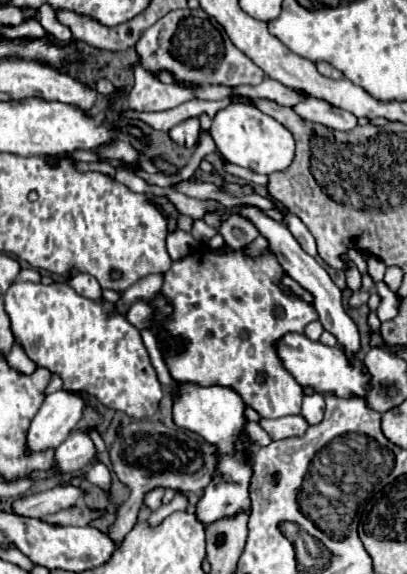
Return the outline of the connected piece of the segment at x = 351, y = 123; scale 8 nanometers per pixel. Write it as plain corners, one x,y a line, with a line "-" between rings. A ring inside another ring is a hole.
315,97
297,103
293,107
293,111
305,121
321,123
325,127
333,127
333,129
339,129
339,131
349,131
357,125
357,119
353,117
353,113
337,109
337,107
329,105
327,101
321,101
321,99
315,99

